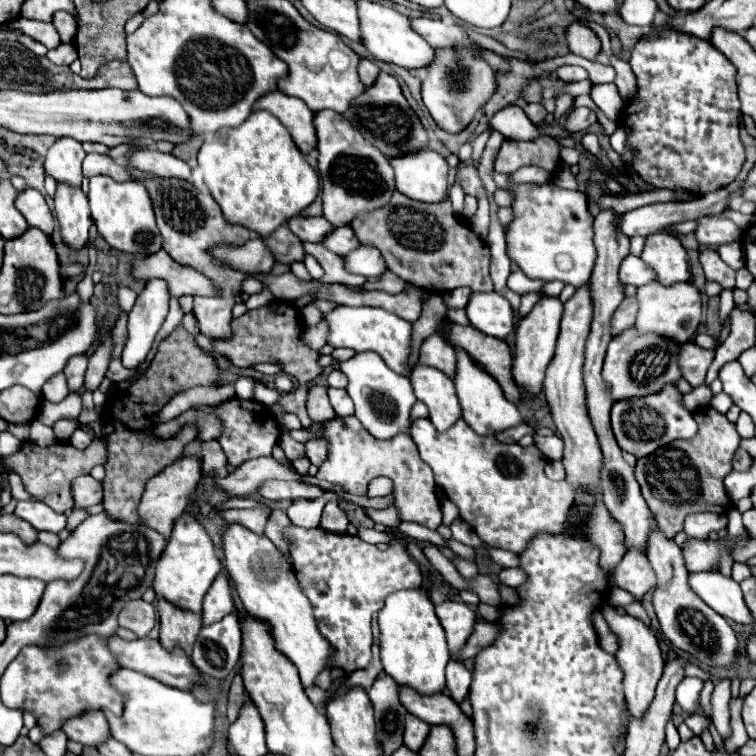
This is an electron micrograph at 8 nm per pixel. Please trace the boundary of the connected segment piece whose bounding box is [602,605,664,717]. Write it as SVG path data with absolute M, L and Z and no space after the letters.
M611 605L604 606L602 614L608 621L610 631L618 639L618 651L616 651L614 657L620 663L620 669L624 671L624 695L626 695L628 709L634 717L640 717L646 711L648 703L652 701L654 689L656 689L656 685L662 677L664 659L662 659L660 647L658 647L658 639L654 637L654 633L650 631L650 627L644 621L640 621L632 615L619 614Z

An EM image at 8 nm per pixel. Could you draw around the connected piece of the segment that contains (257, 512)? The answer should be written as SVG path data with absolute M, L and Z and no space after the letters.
M228 509L224 511L224 519L228 523L240 523L258 535L264 535L268 515L262 509Z

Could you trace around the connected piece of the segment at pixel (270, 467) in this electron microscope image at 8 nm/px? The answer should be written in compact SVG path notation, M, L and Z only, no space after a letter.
M258 457L242 463L236 471L232 471L224 479L214 479L220 489L224 489L230 495L252 495L264 481L270 479L298 479L302 481L292 467L292 461L276 461L274 457Z

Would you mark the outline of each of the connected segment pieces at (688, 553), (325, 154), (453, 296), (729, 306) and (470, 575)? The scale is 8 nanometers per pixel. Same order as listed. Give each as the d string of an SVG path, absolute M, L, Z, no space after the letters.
M750 535L736 537L736 539L722 537L718 541L710 541L710 539L702 541L702 539L690 537L682 547L684 565L688 571L712 571L714 567L720 567L722 551L726 551L730 555L736 547L746 547L746 543L750 539L754 539L754 537L750 537Z
M336 111L316 113L318 173L322 179L322 211L332 225L350 225L358 215L368 215L388 205L396 191L390 159L380 155L356 127Z
M454 289L450 293L444 293L444 305L448 309L464 309L466 303L468 303L468 295L470 291L468 289Z
M724 289L724 291L720 293L720 319L722 319L722 323L724 323L726 315L734 309L734 299L732 299L732 295L734 295L734 289Z
M456 559L456 569L458 569L458 573L466 579L466 581L470 581L470 579L474 579L476 575L478 575L478 569L476 569L476 565L474 563L470 563L470 561L466 561L466 559Z

